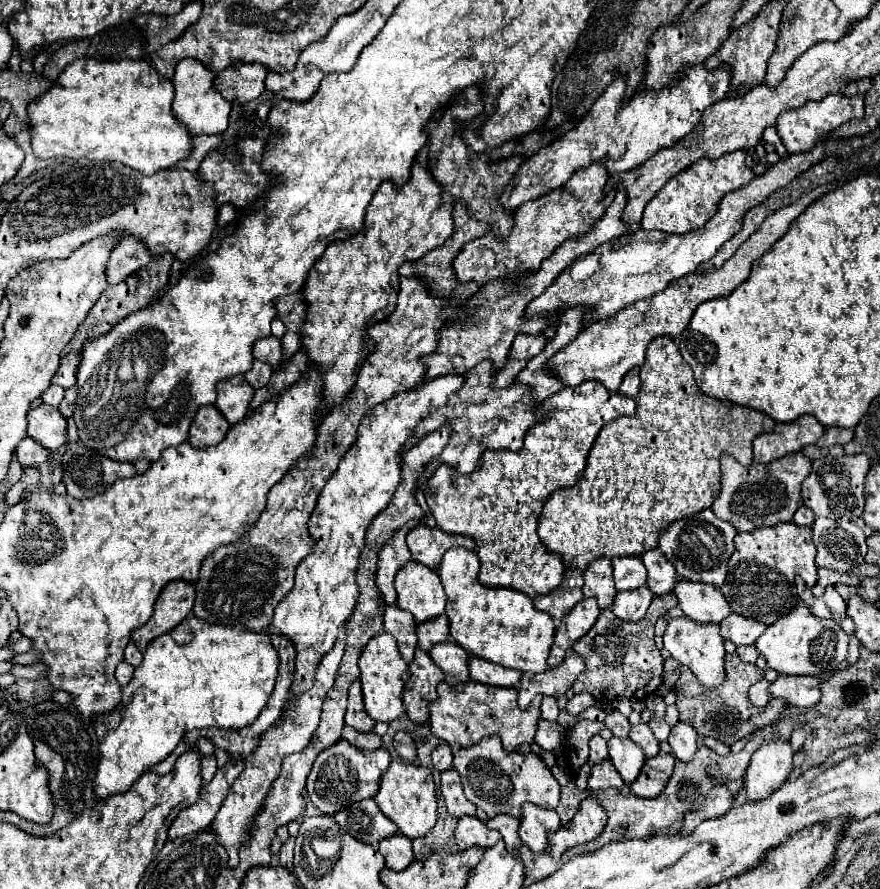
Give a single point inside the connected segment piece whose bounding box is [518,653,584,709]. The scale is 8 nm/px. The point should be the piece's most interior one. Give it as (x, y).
(554, 681)

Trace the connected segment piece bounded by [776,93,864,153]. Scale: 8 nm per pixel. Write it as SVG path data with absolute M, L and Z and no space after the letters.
M836 93L836 95L826 95L822 101L808 101L800 109L784 111L776 123L776 129L788 153L806 153L812 151L818 143L822 143L828 137L828 133L832 133L842 123L862 117L864 117L864 99L860 95L846 97L842 93Z

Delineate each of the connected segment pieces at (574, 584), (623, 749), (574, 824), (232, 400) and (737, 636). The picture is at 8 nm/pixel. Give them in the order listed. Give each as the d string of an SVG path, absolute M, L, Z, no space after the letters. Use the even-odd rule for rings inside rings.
M566 569L562 583L548 595L538 595L534 605L540 611L550 613L554 619L564 617L582 599L582 571Z
M610 737L608 749L610 749L610 759L612 759L614 767L618 769L618 773L622 775L624 783L632 783L638 777L644 761L646 761L640 747L636 747L630 739Z
M584 799L574 819L564 823L550 835L550 855L560 859L570 847L596 839L606 825L606 813L596 799Z
M236 375L218 383L216 407L228 419L228 423L234 425L248 415L252 397L254 397L254 387L244 379L244 375Z
M730 613L720 623L720 635L724 639L730 639L734 645L754 645L756 639L766 631L764 623L756 623L754 619L740 617L736 613Z

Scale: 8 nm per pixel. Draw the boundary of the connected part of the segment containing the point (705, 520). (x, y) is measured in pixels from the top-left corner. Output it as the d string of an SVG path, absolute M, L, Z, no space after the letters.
M704 509L688 519L670 523L664 531L660 531L658 549L676 567L676 573L682 579L704 581L714 587L720 587L726 579L730 555L734 553L734 535L736 535L736 529L730 523L716 517L712 509Z

